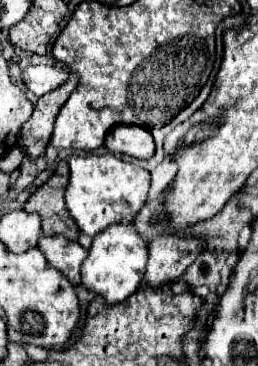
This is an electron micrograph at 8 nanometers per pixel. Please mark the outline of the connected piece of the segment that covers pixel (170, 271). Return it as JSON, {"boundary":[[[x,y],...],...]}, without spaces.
{"boundary":[[[161,235],[153,239],[149,243],[145,283],[161,287],[179,279],[203,249],[205,243],[193,237],[181,239],[177,235]]]}

